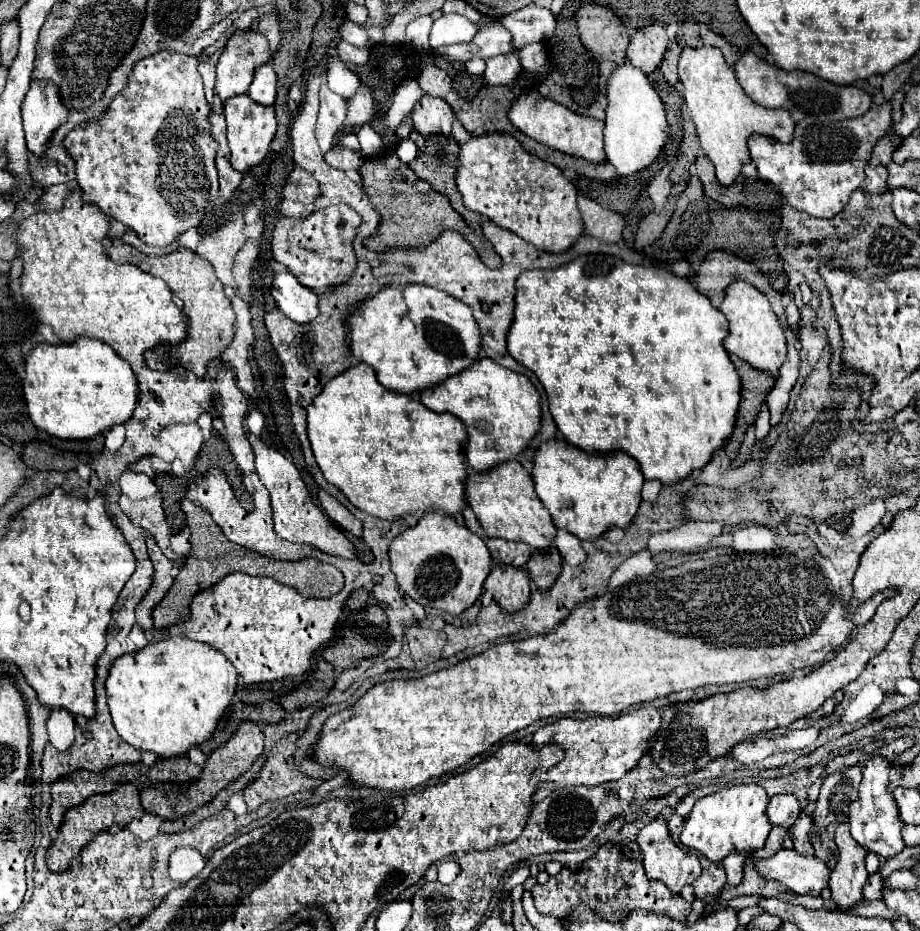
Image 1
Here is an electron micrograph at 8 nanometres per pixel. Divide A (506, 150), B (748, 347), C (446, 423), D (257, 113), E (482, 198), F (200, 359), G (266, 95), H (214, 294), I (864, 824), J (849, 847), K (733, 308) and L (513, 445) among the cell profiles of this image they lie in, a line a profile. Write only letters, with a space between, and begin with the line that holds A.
A E
B K
C
D
F H
G
I
J
L

